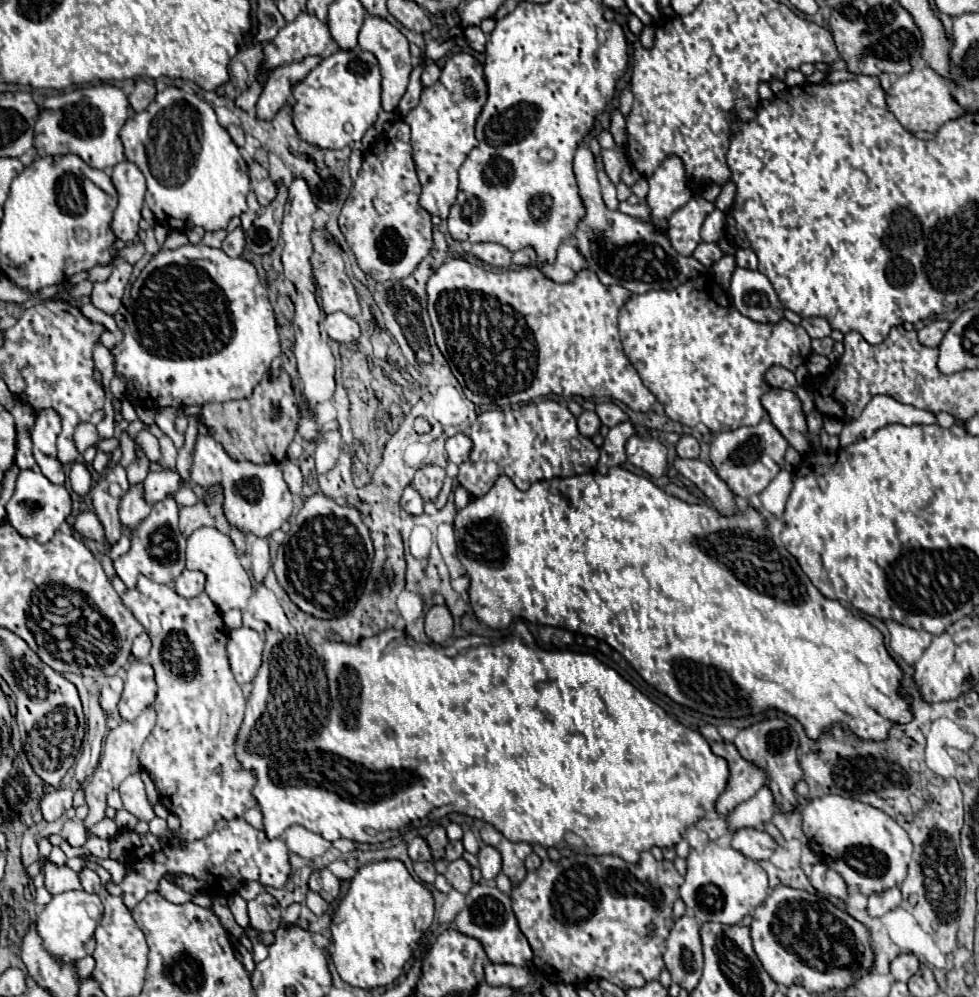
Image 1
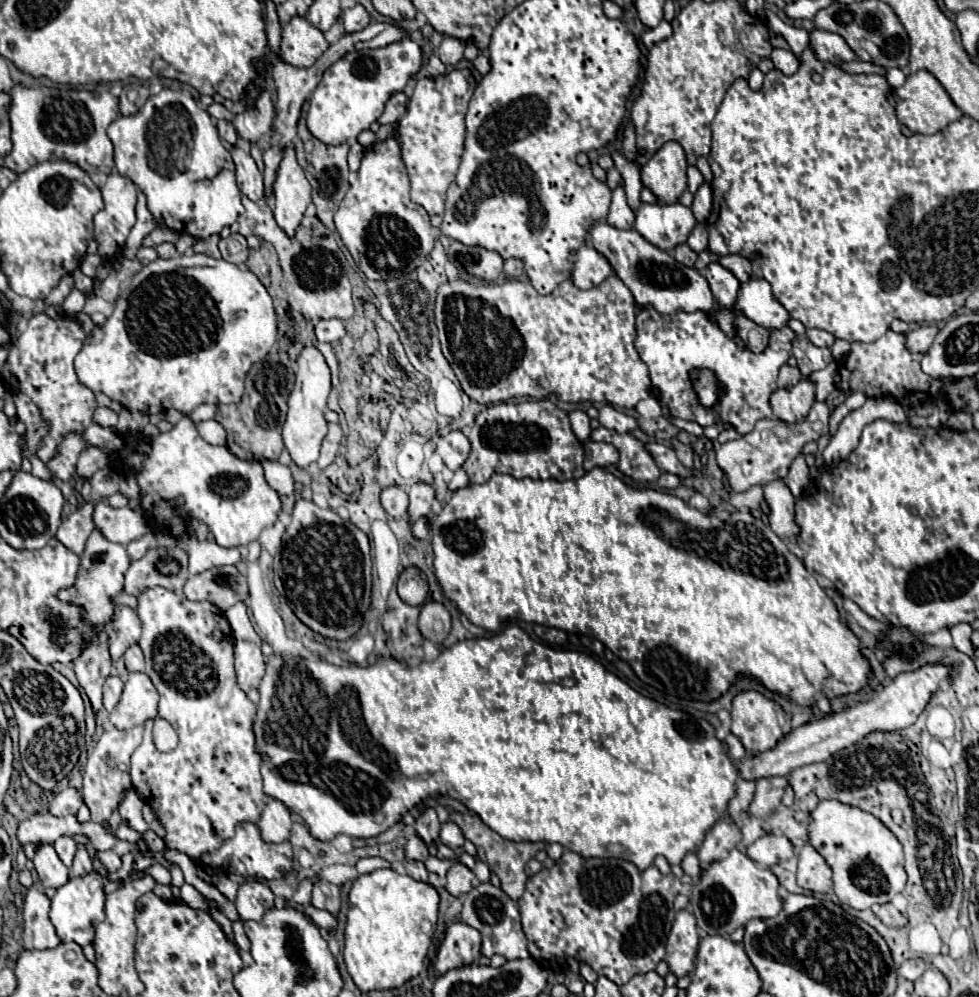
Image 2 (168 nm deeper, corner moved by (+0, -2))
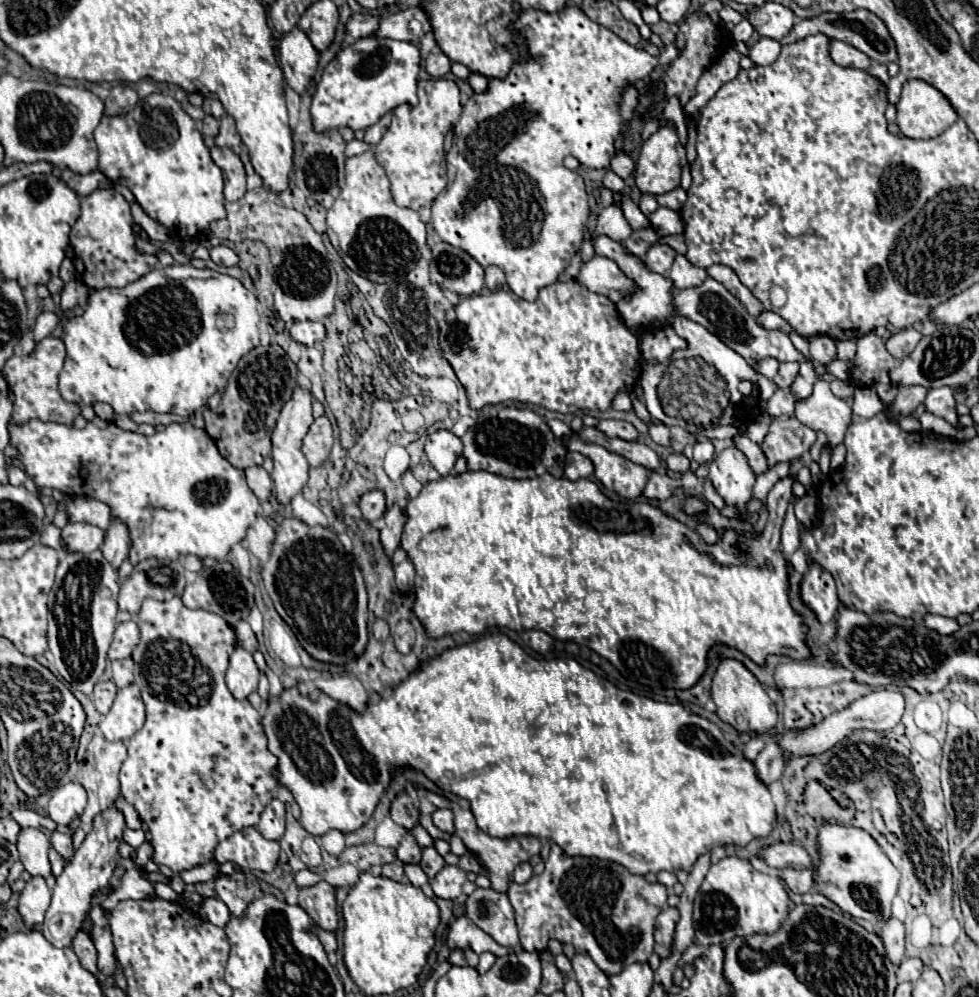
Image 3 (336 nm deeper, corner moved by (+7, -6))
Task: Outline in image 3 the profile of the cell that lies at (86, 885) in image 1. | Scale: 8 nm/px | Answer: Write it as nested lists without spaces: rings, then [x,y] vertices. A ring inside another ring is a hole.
[[[53,831],[51,833],[51,845],[57,853],[61,853],[65,857],[65,861],[71,859],[73,855],[73,841],[71,841],[71,835],[67,833],[61,833],[61,831]]]

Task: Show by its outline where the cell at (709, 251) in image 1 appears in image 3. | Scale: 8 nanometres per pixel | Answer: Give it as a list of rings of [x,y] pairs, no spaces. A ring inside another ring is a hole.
[[[655,245],[655,247],[651,247],[651,251],[647,251],[643,261],[649,271],[665,275],[675,261],[675,251],[669,245]]]

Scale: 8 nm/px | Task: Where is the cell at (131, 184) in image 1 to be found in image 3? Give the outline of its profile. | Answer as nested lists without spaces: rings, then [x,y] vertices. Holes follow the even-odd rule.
[[[97,189],[91,195],[81,199],[81,215],[71,229],[71,245],[75,251],[75,271],[77,279],[83,281],[89,289],[103,287],[125,287],[135,279],[147,275],[157,267],[159,259],[155,255],[139,253],[135,245],[133,217],[129,203],[121,193],[113,189]]]

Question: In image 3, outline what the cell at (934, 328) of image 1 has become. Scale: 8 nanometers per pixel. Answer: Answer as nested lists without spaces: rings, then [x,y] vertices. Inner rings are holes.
[[[901,329],[897,333],[893,333],[887,341],[885,341],[885,349],[895,357],[895,359],[905,359],[915,345],[919,343],[921,333],[915,329]]]

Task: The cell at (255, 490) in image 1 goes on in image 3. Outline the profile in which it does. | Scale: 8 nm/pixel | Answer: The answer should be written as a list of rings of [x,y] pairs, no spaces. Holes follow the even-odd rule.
[[[101,417],[87,421],[83,429],[61,423],[43,423],[39,419],[29,419],[21,425],[11,421],[9,445],[19,451],[27,477],[31,477],[37,485],[69,493],[69,477],[79,477],[85,485],[91,481],[89,485],[93,487],[93,499],[107,503],[111,507],[111,517],[127,523],[131,539],[127,559],[133,565],[149,557],[175,559],[185,555],[225,561],[229,549],[245,537],[249,525],[257,517],[259,501],[247,487],[245,473],[221,457],[215,441],[203,429],[191,423],[171,423],[163,431],[147,437],[133,431],[123,431],[115,423],[103,421]]]

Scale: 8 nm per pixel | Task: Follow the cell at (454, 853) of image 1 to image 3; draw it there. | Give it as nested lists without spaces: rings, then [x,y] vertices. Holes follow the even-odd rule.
[[[427,847],[427,849],[423,849],[423,857],[421,857],[421,863],[419,865],[425,871],[425,875],[429,879],[433,879],[443,869],[445,859],[435,851],[435,847]]]

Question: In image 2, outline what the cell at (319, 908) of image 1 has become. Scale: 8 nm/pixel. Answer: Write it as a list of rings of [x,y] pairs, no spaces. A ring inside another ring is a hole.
[[[310,905],[308,909],[306,909],[306,915],[318,925],[318,927],[322,927],[322,929],[334,929],[336,927],[336,917],[332,915],[332,913],[328,913],[328,911],[322,911],[322,909],[316,909],[314,905]]]

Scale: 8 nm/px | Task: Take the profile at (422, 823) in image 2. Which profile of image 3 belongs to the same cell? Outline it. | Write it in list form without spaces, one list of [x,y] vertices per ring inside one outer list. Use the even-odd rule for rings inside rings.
[[[399,793],[393,801],[391,801],[391,811],[389,817],[399,823],[405,829],[411,829],[419,823],[419,811],[413,803],[413,799],[407,793]]]

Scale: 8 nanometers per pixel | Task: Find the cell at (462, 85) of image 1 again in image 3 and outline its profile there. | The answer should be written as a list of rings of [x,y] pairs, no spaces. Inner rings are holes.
[[[419,81],[417,97],[417,107],[401,105],[393,111],[389,129],[385,131],[381,143],[375,145],[375,157],[391,181],[393,201],[399,207],[409,207],[415,211],[419,207],[429,207],[447,185],[443,139],[461,115],[459,87],[455,85],[455,81]]]

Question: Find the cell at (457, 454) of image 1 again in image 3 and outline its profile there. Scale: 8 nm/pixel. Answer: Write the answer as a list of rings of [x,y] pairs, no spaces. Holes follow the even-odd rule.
[[[435,431],[427,437],[427,443],[425,443],[425,453],[429,457],[429,463],[441,475],[451,473],[457,457],[461,455],[461,449],[463,449],[461,439],[451,431]]]

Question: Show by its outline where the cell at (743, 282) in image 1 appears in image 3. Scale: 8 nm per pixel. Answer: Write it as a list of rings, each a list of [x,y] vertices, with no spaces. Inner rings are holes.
[[[763,311],[757,321],[759,321],[759,325],[765,327],[765,329],[779,329],[779,331],[783,331],[783,333],[793,333],[793,327],[791,327],[785,319],[781,319],[779,315],[775,315],[775,313]]]

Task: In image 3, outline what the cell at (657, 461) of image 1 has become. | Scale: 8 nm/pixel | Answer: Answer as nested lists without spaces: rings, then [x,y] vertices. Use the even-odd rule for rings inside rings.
[[[573,437],[567,447],[591,459],[595,477],[603,483],[605,489],[615,491],[623,499],[637,499],[643,493],[649,477],[649,471],[645,467],[623,459],[621,455],[615,455],[599,445],[583,443],[579,437]]]

